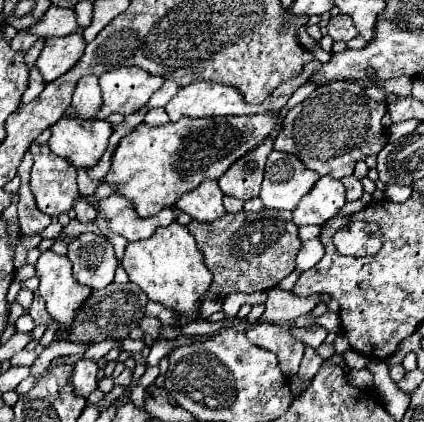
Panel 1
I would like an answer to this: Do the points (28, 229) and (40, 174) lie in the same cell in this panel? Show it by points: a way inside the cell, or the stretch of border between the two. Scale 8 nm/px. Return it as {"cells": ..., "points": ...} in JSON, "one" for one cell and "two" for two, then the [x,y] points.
{"cells":"two","points":[[30,148],[34,161],[30,172],[30,190],[35,198],[37,209],[45,213],[45,215],[52,217]]}

